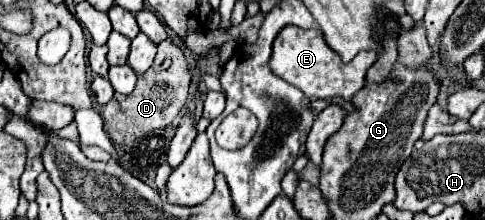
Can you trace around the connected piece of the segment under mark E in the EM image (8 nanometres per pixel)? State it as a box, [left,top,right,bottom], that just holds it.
[270,25,378,101]

